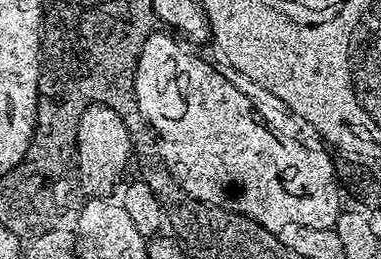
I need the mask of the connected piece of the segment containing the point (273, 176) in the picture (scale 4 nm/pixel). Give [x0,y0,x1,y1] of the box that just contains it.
[137,32,341,234]

